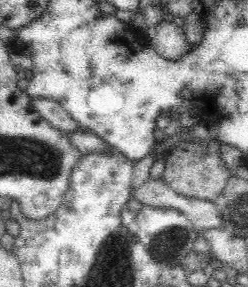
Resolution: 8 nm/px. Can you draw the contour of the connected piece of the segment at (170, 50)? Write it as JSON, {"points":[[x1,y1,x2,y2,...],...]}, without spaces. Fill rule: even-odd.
{"points":[[169,18,161,23,150,25,147,36,151,48,169,61,182,58,190,50,185,32]]}

